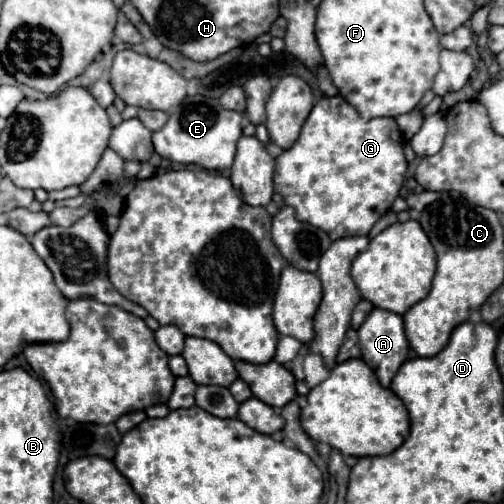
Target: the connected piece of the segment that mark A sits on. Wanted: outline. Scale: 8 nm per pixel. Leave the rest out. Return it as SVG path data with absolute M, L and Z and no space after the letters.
M372 309L372 313L366 317L366 321L358 329L358 341L362 349L362 359L374 369L378 381L384 387L390 387L392 377L400 369L400 365L406 361L408 355L408 341L404 337L404 325L402 325L402 315L384 311L384 309Z

